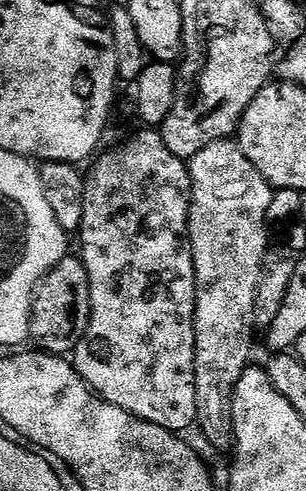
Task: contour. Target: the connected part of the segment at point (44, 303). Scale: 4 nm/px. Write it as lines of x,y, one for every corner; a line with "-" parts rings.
69,255
41,279
32,294
32,318
28,324
28,336
37,350
53,355
68,355
88,326
88,280
86,267
79,256

